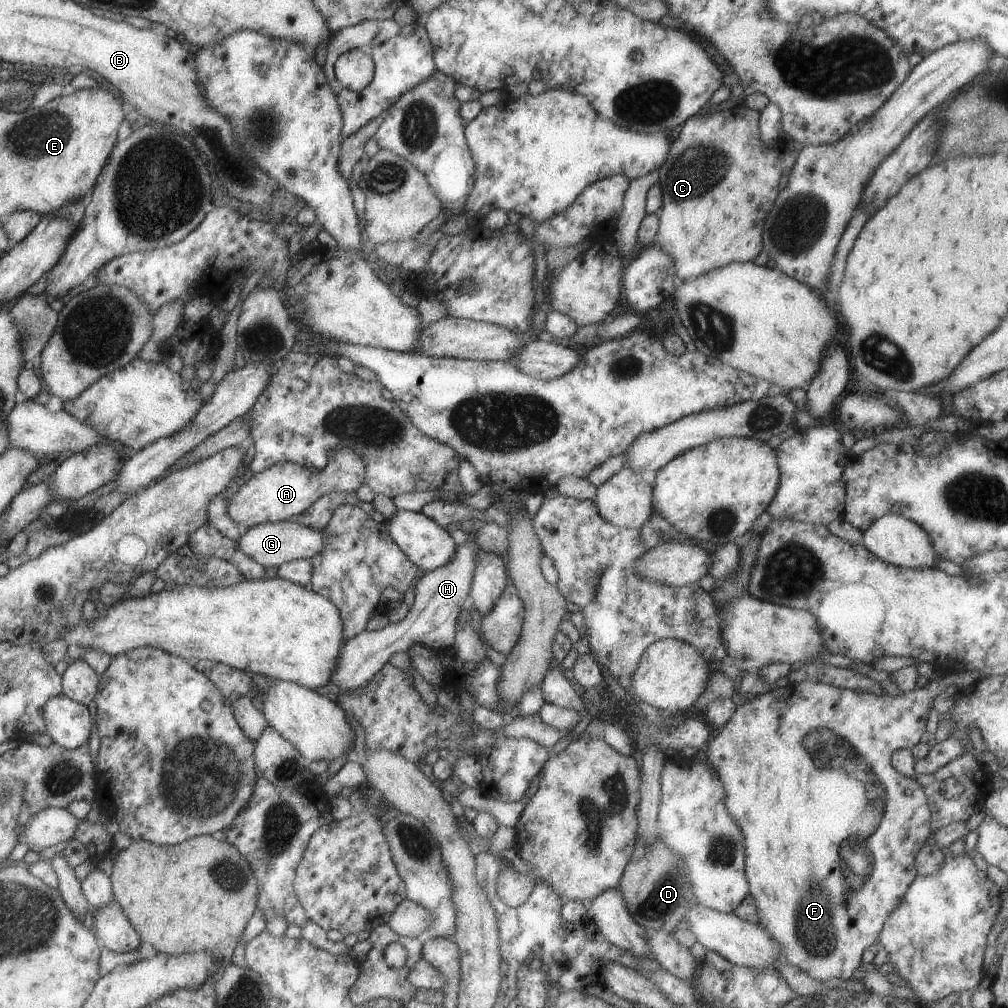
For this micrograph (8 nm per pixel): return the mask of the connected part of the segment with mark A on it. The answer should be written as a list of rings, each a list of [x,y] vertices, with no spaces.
[[[347,447],[331,449],[326,454],[325,466],[322,466],[320,469],[315,468],[313,465],[303,464],[299,466],[287,461],[274,462],[265,470],[255,473],[238,488],[231,500],[227,502],[227,514],[242,531],[256,524],[287,521],[291,517],[307,510],[320,496],[331,491],[354,493],[361,484],[365,483],[364,472],[364,460],[352,448]]]

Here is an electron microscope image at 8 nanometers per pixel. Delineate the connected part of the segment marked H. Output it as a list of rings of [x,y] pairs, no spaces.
[[[471,533],[467,535],[465,542],[456,546],[449,562],[423,573],[415,586],[414,603],[401,621],[389,623],[378,631],[361,631],[343,642],[330,674],[330,682],[339,689],[352,691],[369,682],[393,652],[406,653],[415,643],[424,644],[436,652],[453,646],[458,614],[469,600],[470,584],[476,567],[478,544],[473,538],[475,536]]]

